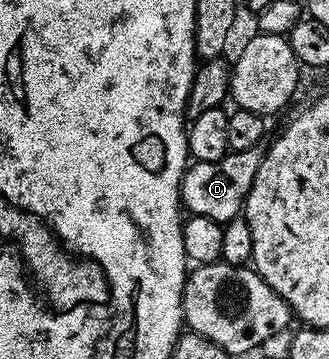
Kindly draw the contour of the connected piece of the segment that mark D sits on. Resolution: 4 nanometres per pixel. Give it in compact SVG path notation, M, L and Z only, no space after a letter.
M257 146L250 150L229 151L218 162L189 163L180 183L181 205L193 216L214 218L219 224L227 224L243 213L244 200L250 194L250 186L254 186L254 174L258 174L264 153L265 149Z

